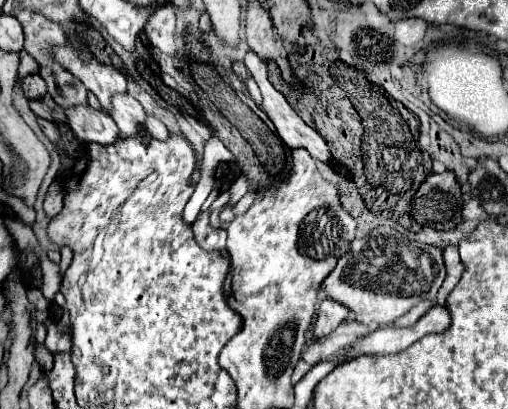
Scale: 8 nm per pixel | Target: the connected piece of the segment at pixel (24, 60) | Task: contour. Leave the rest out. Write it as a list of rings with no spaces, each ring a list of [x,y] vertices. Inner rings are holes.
[[[21,51],[19,57],[21,57],[21,65],[19,65],[19,77],[21,79],[31,75],[31,73],[37,73],[37,63],[33,61],[33,57],[29,57],[25,51]]]

